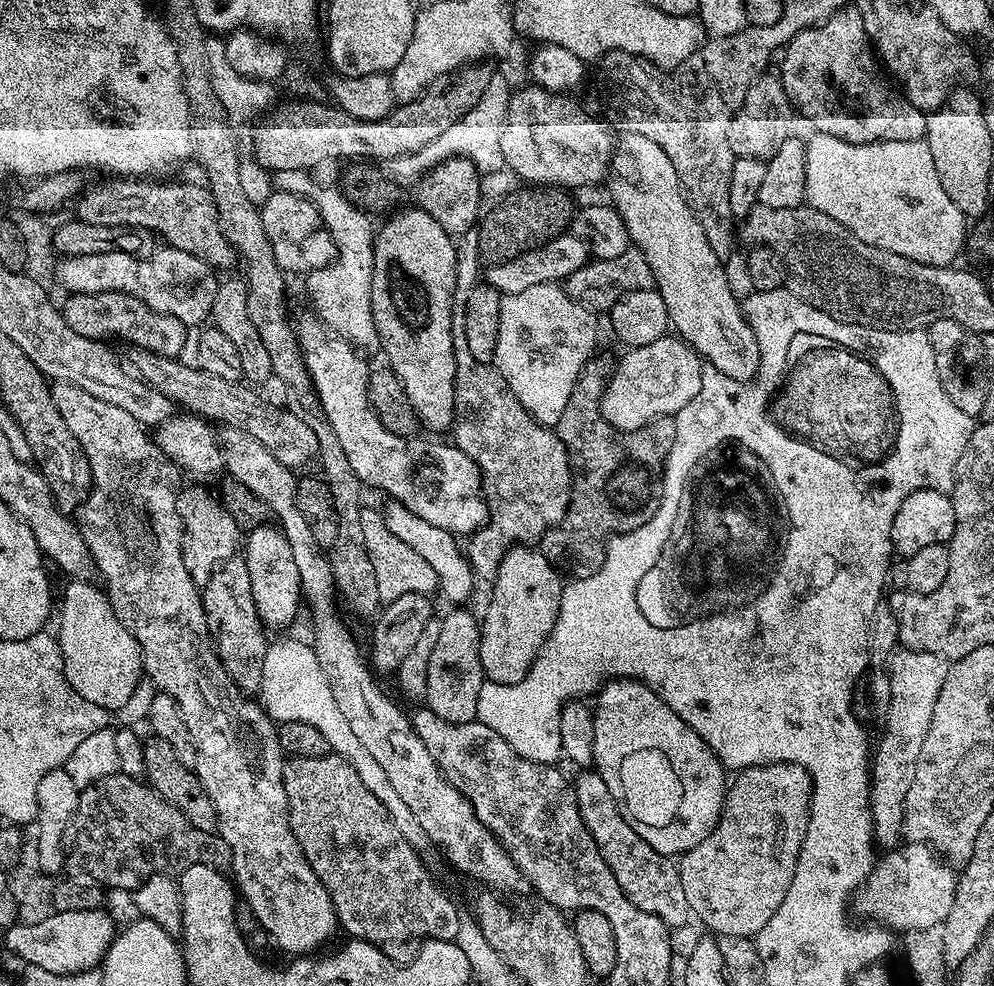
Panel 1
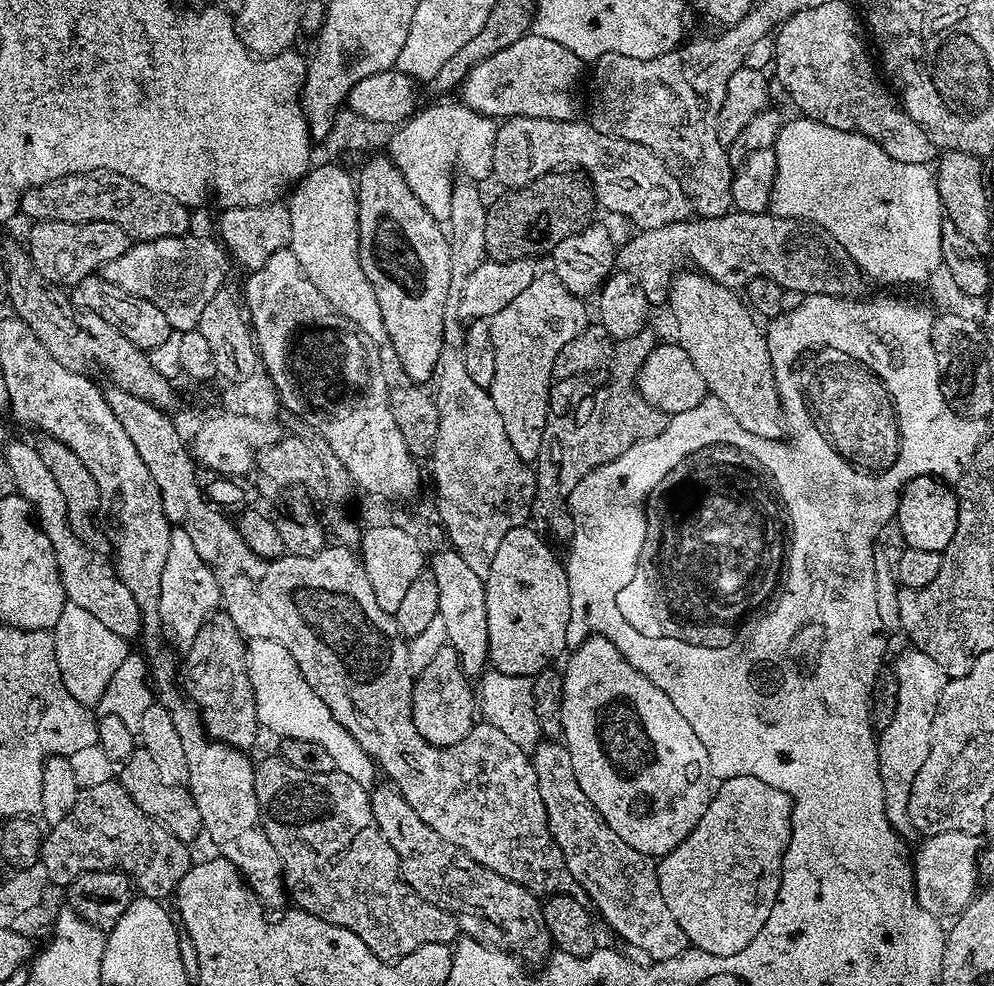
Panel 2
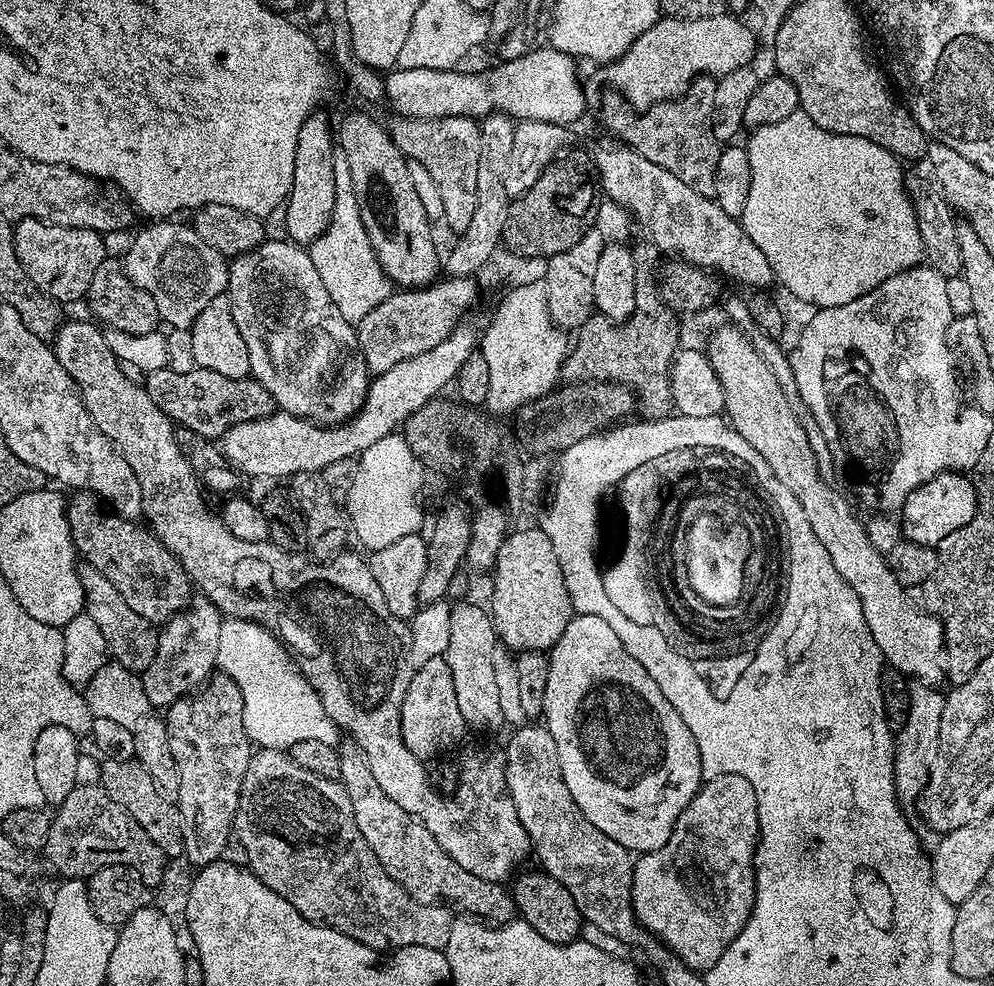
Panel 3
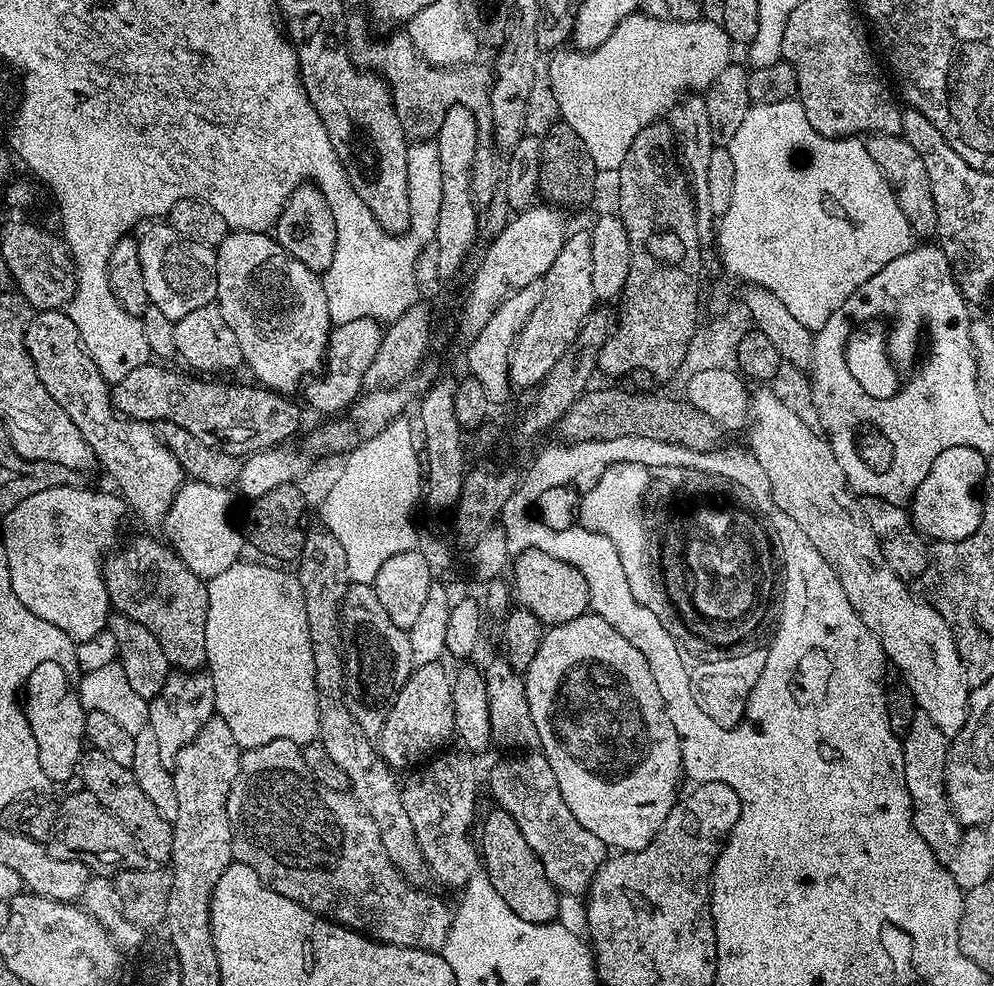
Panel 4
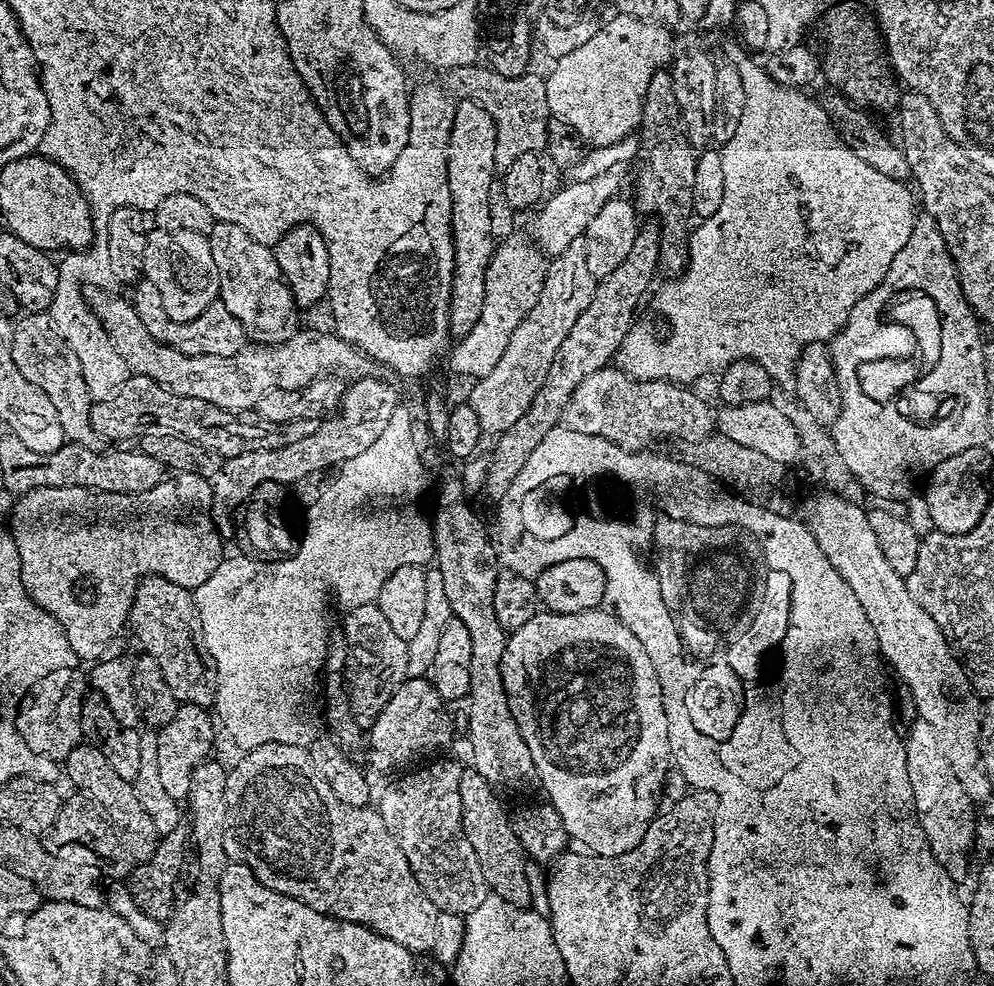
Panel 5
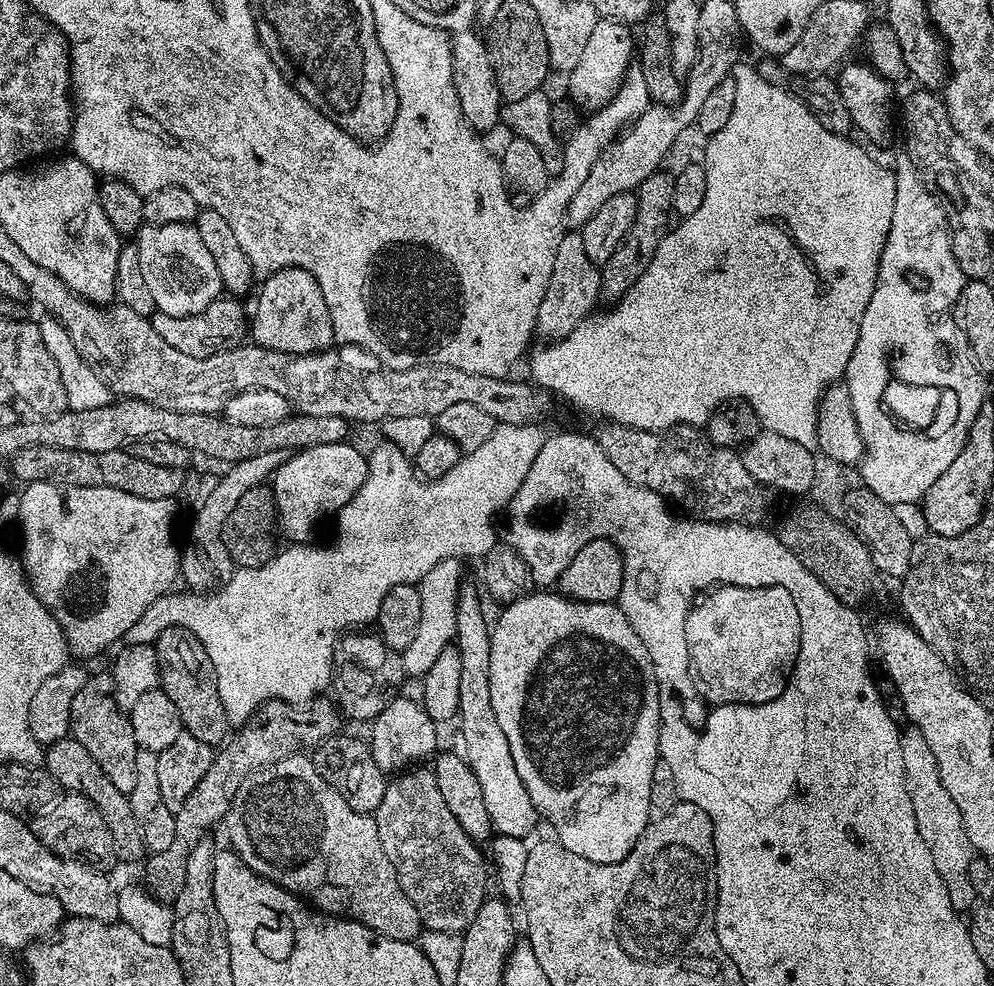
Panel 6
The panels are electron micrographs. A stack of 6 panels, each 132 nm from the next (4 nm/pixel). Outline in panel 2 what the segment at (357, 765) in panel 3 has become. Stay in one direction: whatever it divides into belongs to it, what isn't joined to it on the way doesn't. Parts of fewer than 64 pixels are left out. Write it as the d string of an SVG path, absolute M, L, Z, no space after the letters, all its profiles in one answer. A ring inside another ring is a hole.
M373 787L370 792L372 813L378 822L378 830L382 830L386 842L390 842L390 846L394 846L394 850L398 854L400 874L404 877L405 882L426 902L452 913L456 918L456 927L463 935L483 944L490 944L502 952L511 952L513 956L524 962L529 962L528 960L547 961L554 945L550 938L550 930L546 930L546 918L541 897L531 892L526 886L522 886L518 882L510 882L510 878L502 878L502 874L494 874L494 870L472 860L470 854L466 854L461 848L454 846L445 836L430 830L430 826L426 826L426 822L422 822L422 818L418 818L418 814L414 814L414 806L410 806L410 802L406 802L406 798L402 798L395 788L380 787Z

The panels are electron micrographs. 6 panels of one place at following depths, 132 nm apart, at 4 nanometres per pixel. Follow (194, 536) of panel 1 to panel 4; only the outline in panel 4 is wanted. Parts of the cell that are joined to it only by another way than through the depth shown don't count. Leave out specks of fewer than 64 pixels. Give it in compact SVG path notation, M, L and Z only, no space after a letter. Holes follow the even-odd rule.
M177 671L169 675L168 681L148 705L148 727L154 730L154 738L158 738L158 750L162 754L162 762L171 765L176 759L178 750L186 746L202 730L206 721L213 719L216 712L216 695L214 682L207 671Z

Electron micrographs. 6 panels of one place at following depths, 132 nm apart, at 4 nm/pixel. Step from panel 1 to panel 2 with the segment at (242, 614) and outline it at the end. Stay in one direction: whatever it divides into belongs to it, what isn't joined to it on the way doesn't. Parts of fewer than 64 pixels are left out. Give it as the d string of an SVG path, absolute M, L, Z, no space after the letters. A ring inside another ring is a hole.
M225 614L209 616L183 656L184 664L182 660L178 680L184 695L200 712L204 731L211 739L228 744L231 748L252 750L256 744L256 735L261 735L262 729L256 719L254 686L248 673L246 641L234 622Z

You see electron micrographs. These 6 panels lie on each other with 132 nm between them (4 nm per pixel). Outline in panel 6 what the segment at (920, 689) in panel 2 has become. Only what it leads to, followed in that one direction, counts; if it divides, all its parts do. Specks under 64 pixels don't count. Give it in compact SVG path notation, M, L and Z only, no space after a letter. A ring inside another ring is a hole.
M908 726L900 733L900 749L902 750L902 770L906 778L906 790L910 794L910 806L914 806L914 822L918 822L918 834L922 834L922 842L930 846L930 854L934 854L934 866L938 866L938 874L942 874L942 882L946 882L950 902L957 912L964 914L972 907L974 890L968 880L968 871L974 859L974 849L970 838L966 838L966 830L962 826L962 814L958 806L954 806L954 798L942 786L942 774L938 774L938 762L934 762L934 754L922 730Z

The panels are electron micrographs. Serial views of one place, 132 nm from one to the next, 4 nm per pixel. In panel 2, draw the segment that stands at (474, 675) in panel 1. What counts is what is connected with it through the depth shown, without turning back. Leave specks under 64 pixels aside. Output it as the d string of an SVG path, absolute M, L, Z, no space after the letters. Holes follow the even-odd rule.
M453 648L438 650L438 655L426 665L426 670L415 673L412 686L412 713L418 734L439 748L454 746L470 734L478 720L478 696L470 677L462 670L458 654Z

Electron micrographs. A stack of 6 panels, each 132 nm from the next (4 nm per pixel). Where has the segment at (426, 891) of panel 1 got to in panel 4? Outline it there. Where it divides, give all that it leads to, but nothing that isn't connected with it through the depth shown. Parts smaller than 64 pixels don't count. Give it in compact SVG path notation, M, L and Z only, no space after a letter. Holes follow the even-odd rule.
M275 740L266 742L257 748L247 749L240 757L238 766L238 778L234 778L232 789L228 795L228 817L232 827L232 858L237 864L250 866L258 878L267 884L269 888L274 889L278 894L298 902L306 910L310 910L316 916L322 916L333 924L341 924L343 928L351 928L352 931L367 936L369 940L374 940L382 944L393 944L403 948L413 948L414 950L426 950L427 952L443 953L446 946L446 938L450 934L452 925L452 912L436 896L431 896L428 892L423 892L423 887L411 884L403 874L390 862L386 850L382 846L380 831L374 821L364 813L359 804L352 799L348 792L335 792L326 790L322 782L318 782L313 776L308 775L306 762L300 753L301 745L292 740Z

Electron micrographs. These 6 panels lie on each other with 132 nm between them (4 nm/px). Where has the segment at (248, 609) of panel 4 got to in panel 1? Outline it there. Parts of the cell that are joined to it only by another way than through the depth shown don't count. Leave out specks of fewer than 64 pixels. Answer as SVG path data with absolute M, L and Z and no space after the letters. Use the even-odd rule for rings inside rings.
M275 640L268 645L266 654L262 658L262 682L258 693L259 703L263 704L264 711L276 722L306 722L326 738L329 749L335 755L348 760L358 770L362 782L366 782L366 788L370 790L388 811L388 817L402 830L402 838L410 842L417 850L429 847L430 841L426 830L418 826L418 818L410 814L406 802L394 791L394 785L390 777L366 754L366 746L358 742L354 730L346 722L342 710L334 703L334 693L330 691L330 682L326 682L326 674L322 674L322 666L318 666L318 658L311 643L300 640Z

